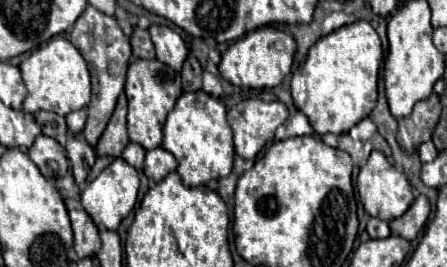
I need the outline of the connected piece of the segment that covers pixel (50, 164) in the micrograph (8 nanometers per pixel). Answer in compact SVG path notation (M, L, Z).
M39 135L35 139L35 143L29 149L29 157L47 179L63 177L69 169L65 149L55 139L45 137L45 135Z

